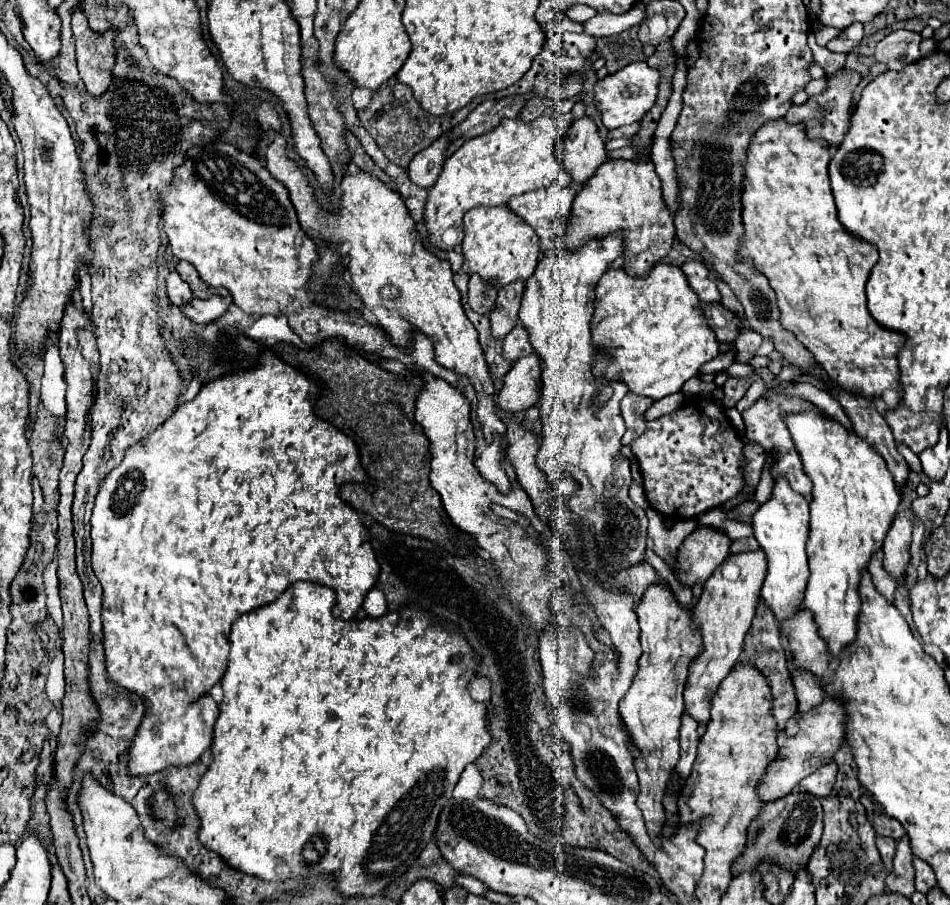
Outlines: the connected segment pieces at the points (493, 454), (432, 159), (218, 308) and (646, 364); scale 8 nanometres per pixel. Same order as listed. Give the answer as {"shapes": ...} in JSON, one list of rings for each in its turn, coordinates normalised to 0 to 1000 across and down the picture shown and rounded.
{"shapes":[[[[502,470],[500,472],[500,481],[504,485],[502,490],[502,501],[500,501],[500,516],[504,518],[504,523],[517,531],[527,545],[534,545],[536,543],[536,529],[529,520],[529,516],[525,514],[525,505],[527,505],[527,490],[517,490],[517,492],[511,492],[508,490],[508,478],[506,478],[506,472]]],[[[462,151],[449,165],[441,167],[428,185],[433,202],[437,202],[439,207],[445,207],[445,209],[452,209],[454,202],[458,202],[458,198],[462,196],[462,191],[466,187],[466,180],[468,180],[466,169],[471,162],[473,162],[473,156]]],[[[220,328],[220,330],[201,330],[201,335],[195,335],[191,339],[191,346],[201,352],[203,357],[209,359],[218,359],[222,355],[226,355],[228,350],[233,350],[239,339],[243,337],[241,330],[237,328]]],[[[692,291],[677,308],[660,304],[654,295],[641,297],[626,319],[626,346],[622,352],[624,379],[631,383],[631,397],[626,397],[626,414],[639,419],[652,419],[660,423],[662,434],[696,441],[704,434],[717,432],[719,423],[734,414],[736,406],[757,392],[757,379],[751,366],[744,361],[740,346],[736,344],[736,330],[727,322],[719,299],[711,293]]]]}

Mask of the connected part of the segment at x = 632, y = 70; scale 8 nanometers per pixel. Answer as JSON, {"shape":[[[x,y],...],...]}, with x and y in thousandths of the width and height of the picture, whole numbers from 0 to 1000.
{"shape":[[[679,67],[675,70],[662,70],[660,74],[639,83],[637,87],[631,87],[626,92],[626,116],[633,123],[633,134],[639,143],[649,143],[654,138],[664,138],[668,134],[675,134],[675,129],[689,116],[692,109],[692,94],[694,94],[694,81],[685,76]]]}

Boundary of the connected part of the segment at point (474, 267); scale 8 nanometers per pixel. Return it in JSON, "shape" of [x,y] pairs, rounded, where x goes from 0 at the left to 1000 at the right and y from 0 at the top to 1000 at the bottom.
{"shape":[[[532,227],[527,229],[500,229],[489,238],[487,262],[487,299],[502,302],[511,313],[529,317],[540,310],[555,310],[567,288],[567,262]]]}

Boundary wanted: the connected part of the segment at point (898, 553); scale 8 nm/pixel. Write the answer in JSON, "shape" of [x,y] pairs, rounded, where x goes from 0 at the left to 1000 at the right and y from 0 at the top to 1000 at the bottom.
{"shape":[[[959,562],[946,567],[946,571],[940,576],[938,587],[934,589],[934,596],[929,600],[929,611],[932,611],[932,629],[942,638],[948,640],[955,631],[957,624],[957,598],[959,598],[959,587],[961,587],[961,567]]]}

